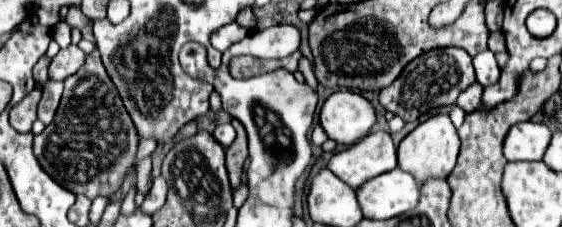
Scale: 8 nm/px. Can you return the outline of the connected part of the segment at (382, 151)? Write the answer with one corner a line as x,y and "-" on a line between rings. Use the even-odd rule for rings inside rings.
375,130
365,140
337,152
327,168
351,188
363,186
373,176
389,172
397,166
397,146
389,132

